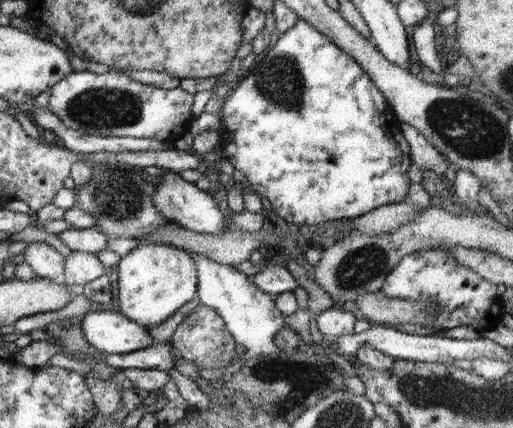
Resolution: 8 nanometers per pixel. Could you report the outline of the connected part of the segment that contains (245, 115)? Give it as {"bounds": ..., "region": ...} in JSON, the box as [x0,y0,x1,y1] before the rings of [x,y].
{"bounds":[220,19,412,231],"region":[[[300,19],[291,29],[281,34],[281,38],[271,51],[267,51],[267,55],[259,61],[259,67],[261,69],[253,69],[249,77],[234,81],[233,89],[220,109],[220,114],[223,116],[220,145],[227,161],[233,165],[234,169],[243,173],[247,182],[251,184],[250,187],[258,195],[269,199],[273,210],[281,219],[285,219],[295,231],[303,229],[305,226],[331,221],[335,226],[378,207],[404,201],[405,194],[412,185],[408,176],[408,169],[412,165],[410,146],[403,137],[399,119],[363,66],[360,66],[346,51],[335,45],[327,34],[318,30],[310,22]]]}

